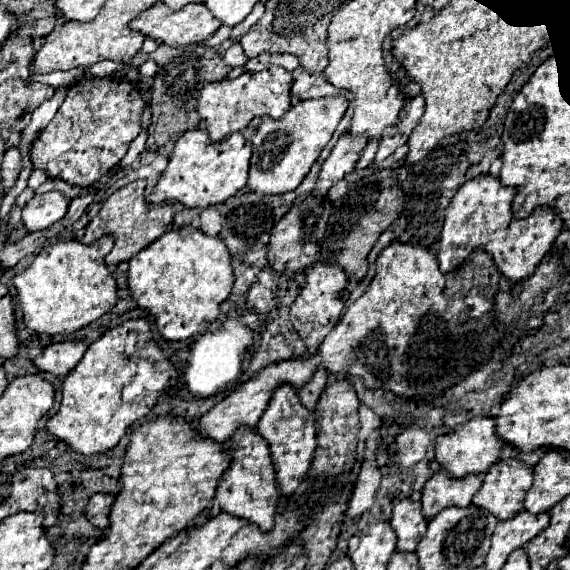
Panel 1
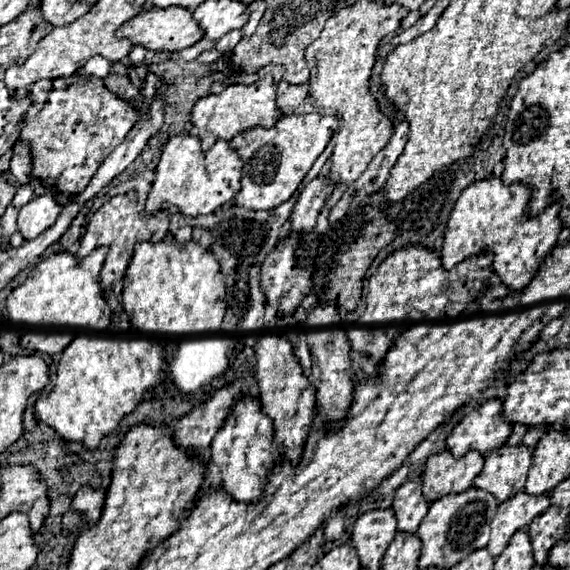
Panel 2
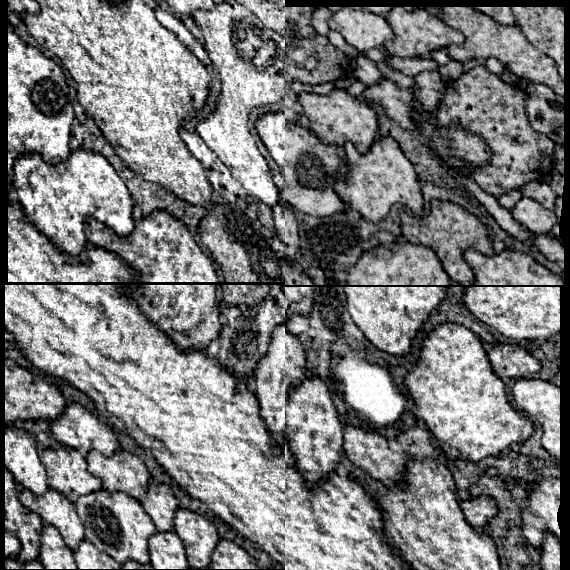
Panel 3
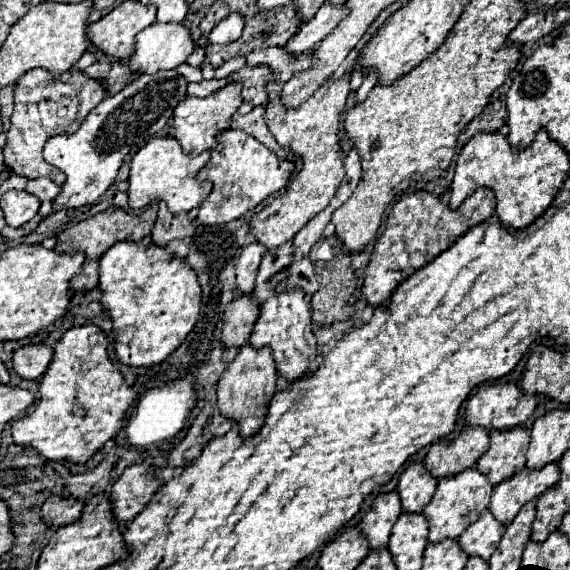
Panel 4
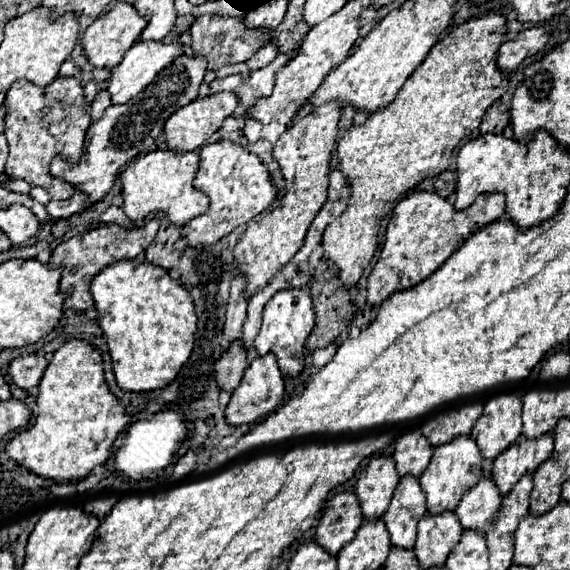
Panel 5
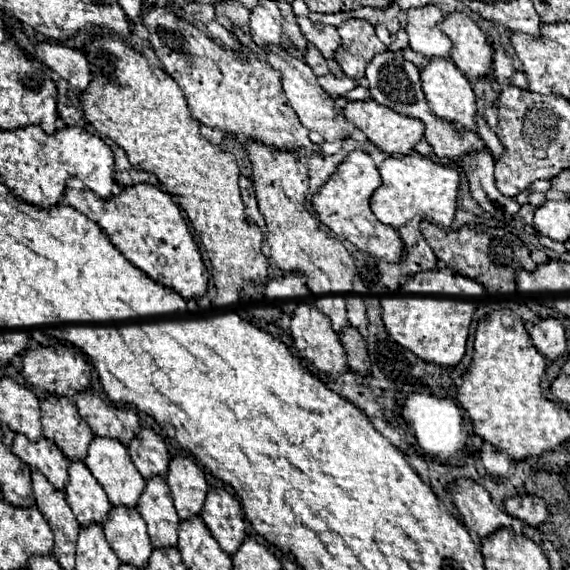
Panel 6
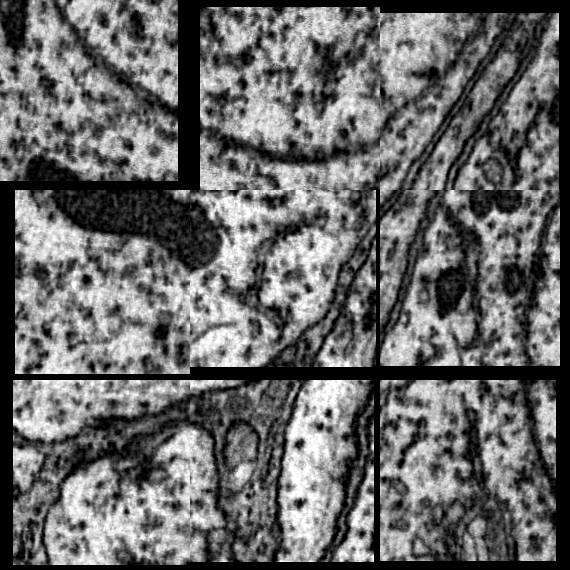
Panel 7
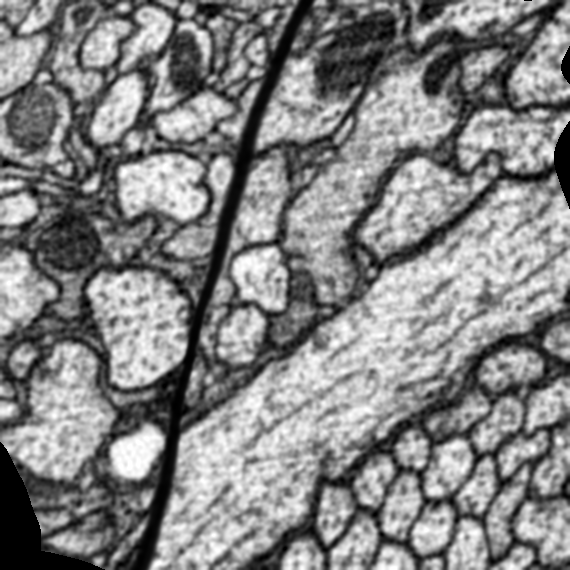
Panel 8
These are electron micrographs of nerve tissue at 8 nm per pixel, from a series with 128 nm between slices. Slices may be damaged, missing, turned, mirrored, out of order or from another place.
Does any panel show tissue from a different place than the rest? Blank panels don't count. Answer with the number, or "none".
7

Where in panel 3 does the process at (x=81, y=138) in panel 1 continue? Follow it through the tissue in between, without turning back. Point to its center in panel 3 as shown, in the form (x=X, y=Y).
(x=486, y=105)

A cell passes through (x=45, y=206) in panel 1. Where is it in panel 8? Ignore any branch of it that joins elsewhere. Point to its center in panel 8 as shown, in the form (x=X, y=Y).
(x=19, y=210)

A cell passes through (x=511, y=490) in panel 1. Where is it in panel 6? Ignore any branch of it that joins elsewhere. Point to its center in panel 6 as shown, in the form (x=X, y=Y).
(x=59, y=421)

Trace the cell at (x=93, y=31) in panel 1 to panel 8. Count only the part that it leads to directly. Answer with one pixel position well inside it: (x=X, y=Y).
(x=4, y=65)

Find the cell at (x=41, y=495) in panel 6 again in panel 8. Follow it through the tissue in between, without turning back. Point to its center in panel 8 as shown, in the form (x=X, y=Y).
(x=497, y=523)

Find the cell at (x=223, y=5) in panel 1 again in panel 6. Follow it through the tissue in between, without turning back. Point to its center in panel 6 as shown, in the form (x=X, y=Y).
(x=446, y=91)

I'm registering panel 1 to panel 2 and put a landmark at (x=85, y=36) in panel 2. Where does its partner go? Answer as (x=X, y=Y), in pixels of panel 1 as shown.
(x=85, y=31)

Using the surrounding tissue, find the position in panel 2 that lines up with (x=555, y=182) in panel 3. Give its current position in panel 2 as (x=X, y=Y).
(x=8, y=182)

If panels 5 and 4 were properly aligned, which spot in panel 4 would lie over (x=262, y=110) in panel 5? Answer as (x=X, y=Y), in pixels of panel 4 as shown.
(x=261, y=104)

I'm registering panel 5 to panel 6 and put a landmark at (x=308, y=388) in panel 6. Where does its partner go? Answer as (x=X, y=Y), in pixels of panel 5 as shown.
(x=266, y=428)

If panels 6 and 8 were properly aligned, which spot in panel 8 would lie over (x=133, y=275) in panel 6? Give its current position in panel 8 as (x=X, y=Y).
(x=429, y=256)

